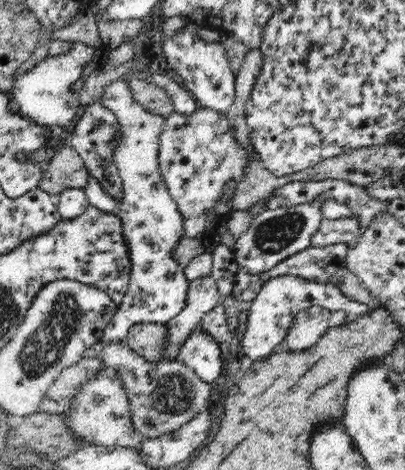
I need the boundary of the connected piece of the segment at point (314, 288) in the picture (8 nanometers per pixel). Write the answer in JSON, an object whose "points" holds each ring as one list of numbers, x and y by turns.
{"points":[[296,275,278,276,268,280,258,292,257,297,246,306,249,314,248,325,241,339,243,352,253,361,268,358,279,349,297,315,314,303,324,305,332,312,344,310,346,316,353,319,374,314,374,307,362,304,360,301,348,300,348,297,331,282,318,283,318,281,306,280]]}

